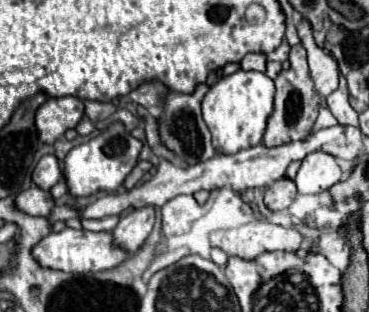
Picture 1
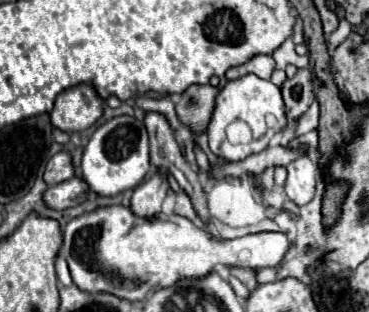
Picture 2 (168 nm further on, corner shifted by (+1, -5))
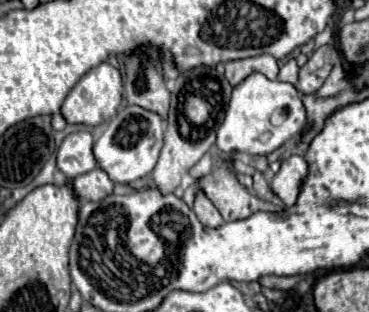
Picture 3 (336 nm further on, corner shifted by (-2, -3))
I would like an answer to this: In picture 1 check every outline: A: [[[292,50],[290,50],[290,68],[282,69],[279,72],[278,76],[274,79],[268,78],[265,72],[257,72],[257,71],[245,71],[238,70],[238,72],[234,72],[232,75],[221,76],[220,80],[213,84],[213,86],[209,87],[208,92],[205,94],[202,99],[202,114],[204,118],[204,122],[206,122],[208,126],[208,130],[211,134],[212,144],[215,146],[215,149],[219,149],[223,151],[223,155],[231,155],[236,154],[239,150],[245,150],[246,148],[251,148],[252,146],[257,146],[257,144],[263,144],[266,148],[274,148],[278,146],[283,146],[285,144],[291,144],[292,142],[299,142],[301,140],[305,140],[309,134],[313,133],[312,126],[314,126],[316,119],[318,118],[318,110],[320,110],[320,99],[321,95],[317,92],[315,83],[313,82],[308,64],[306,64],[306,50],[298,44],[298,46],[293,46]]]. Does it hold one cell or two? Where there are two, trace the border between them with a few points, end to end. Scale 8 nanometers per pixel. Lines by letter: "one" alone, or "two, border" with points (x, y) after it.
A: two, border (273, 79), (274, 97), (272, 109), (266, 118), (261, 138), (262, 142)

